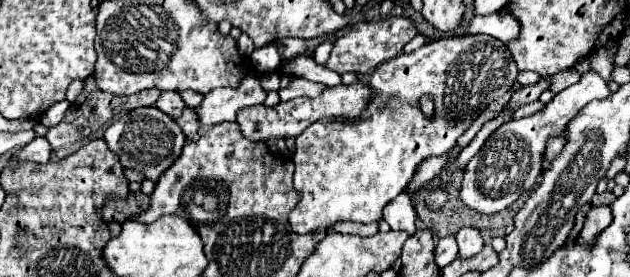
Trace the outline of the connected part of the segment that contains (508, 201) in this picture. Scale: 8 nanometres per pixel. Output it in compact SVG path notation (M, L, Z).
M588 71L576 85L560 91L544 107L544 111L532 117L510 119L502 123L466 165L460 191L464 203L480 213L498 213L510 207L522 195L528 195L542 173L542 159L544 159L542 155L548 137L562 135L568 121L572 121L584 109L584 105L588 105L594 99L606 99L608 95L610 95L608 83L596 71Z

